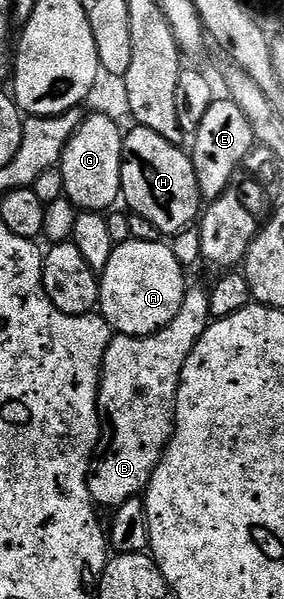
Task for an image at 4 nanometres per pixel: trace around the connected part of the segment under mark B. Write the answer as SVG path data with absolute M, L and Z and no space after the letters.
M189 286L184 292L182 305L178 309L174 321L170 321L170 325L166 325L154 335L146 335L143 337L117 334L106 349L106 353L104 354L104 366L100 368L100 392L96 395L96 408L100 414L100 440L96 443L96 450L92 456L92 462L88 469L88 492L92 494L93 503L99 505L101 508L108 507L107 509L115 509L123 505L126 501L137 498L137 496L147 488L150 477L158 465L158 461L164 455L164 451L168 447L168 442L172 440L172 429L176 426L176 398L178 397L178 389L180 388L180 374L186 365L186 357L190 357L194 345L198 345L202 333L206 333L208 324L213 322L208 296L209 292L205 290L205 288L203 291L200 287Z

